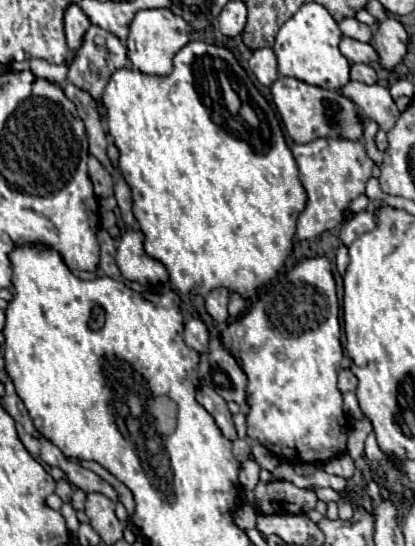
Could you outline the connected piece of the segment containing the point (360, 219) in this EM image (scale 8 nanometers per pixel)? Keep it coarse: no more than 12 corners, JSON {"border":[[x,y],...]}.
{"border":[[359,212],[343,224],[341,242],[349,248],[355,238],[377,228],[371,212]]}

